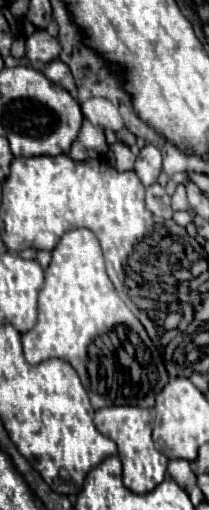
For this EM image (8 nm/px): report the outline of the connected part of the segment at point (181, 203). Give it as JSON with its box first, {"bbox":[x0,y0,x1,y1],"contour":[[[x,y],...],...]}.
{"bbox":[173,184,189,210],"contour":[[[179,184],[175,194],[173,194],[173,210],[187,210],[189,208],[189,202],[187,202],[187,196],[185,196],[185,188]]]}

